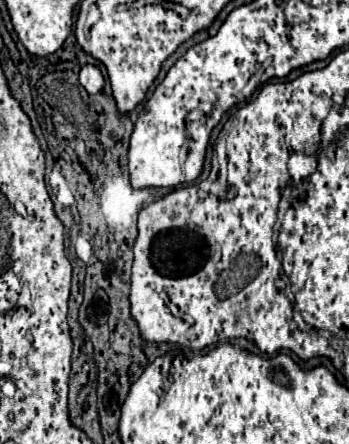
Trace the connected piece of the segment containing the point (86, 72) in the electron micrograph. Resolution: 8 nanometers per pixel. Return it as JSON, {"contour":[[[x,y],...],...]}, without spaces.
{"contour":[[[84,65],[80,69],[79,81],[88,93],[98,93],[102,89],[102,85],[104,85],[100,69],[94,67],[94,65]]]}

